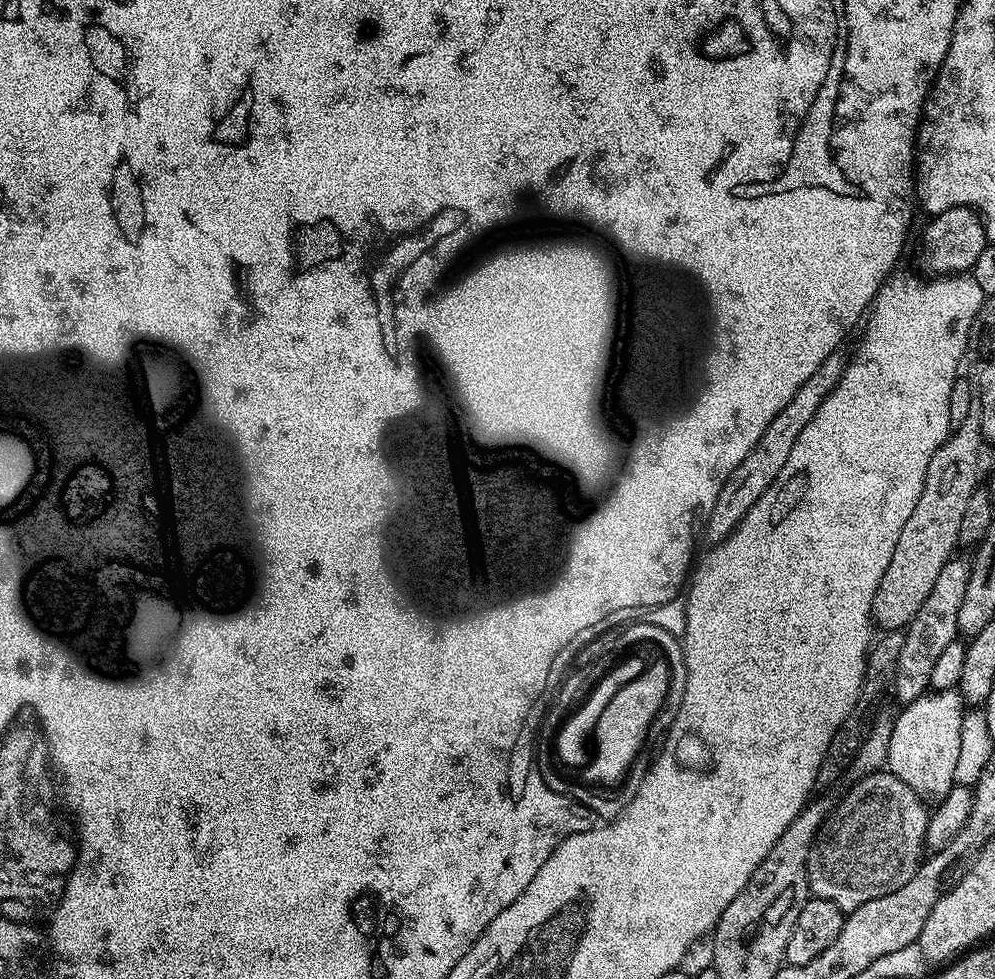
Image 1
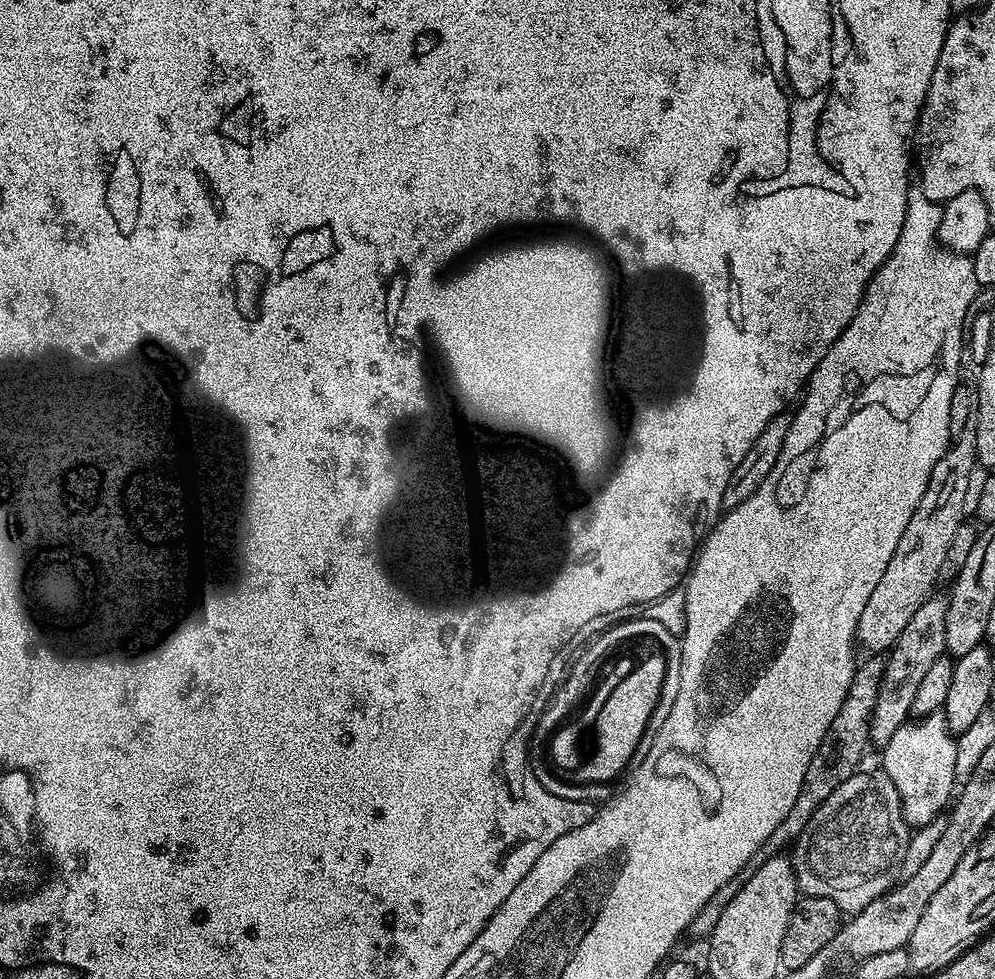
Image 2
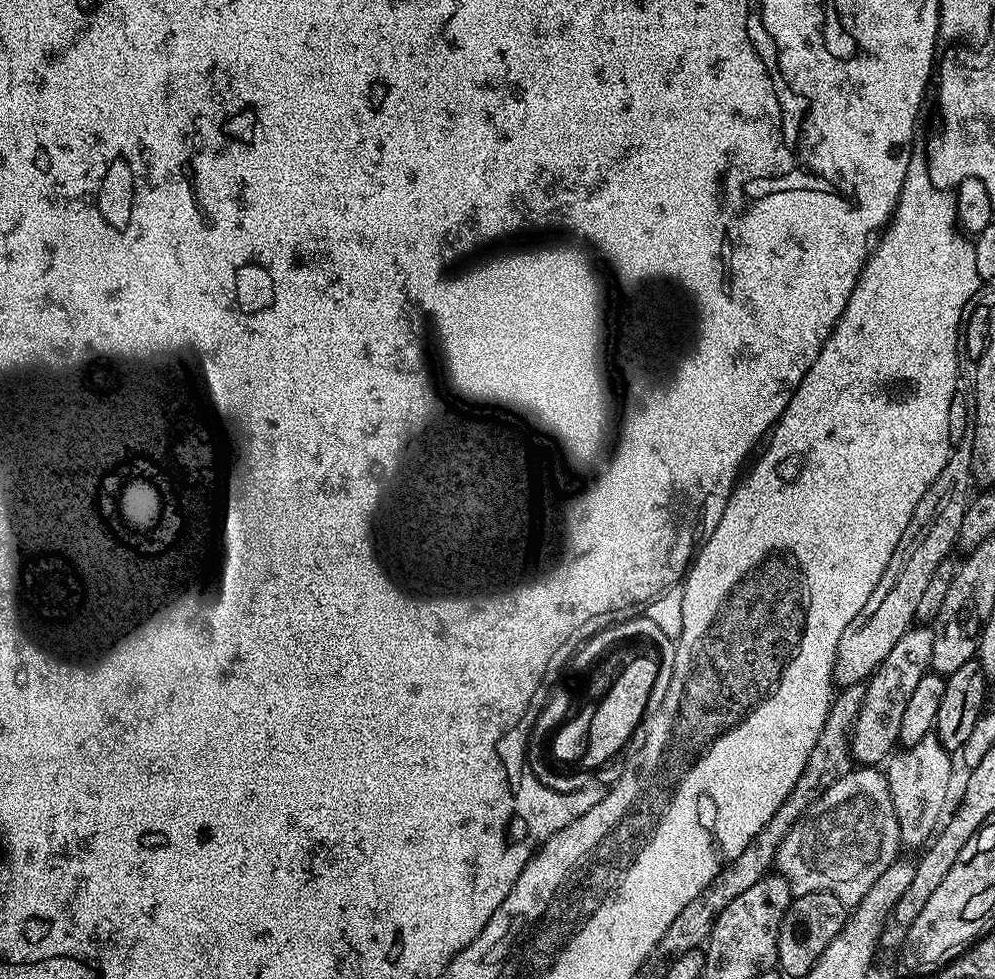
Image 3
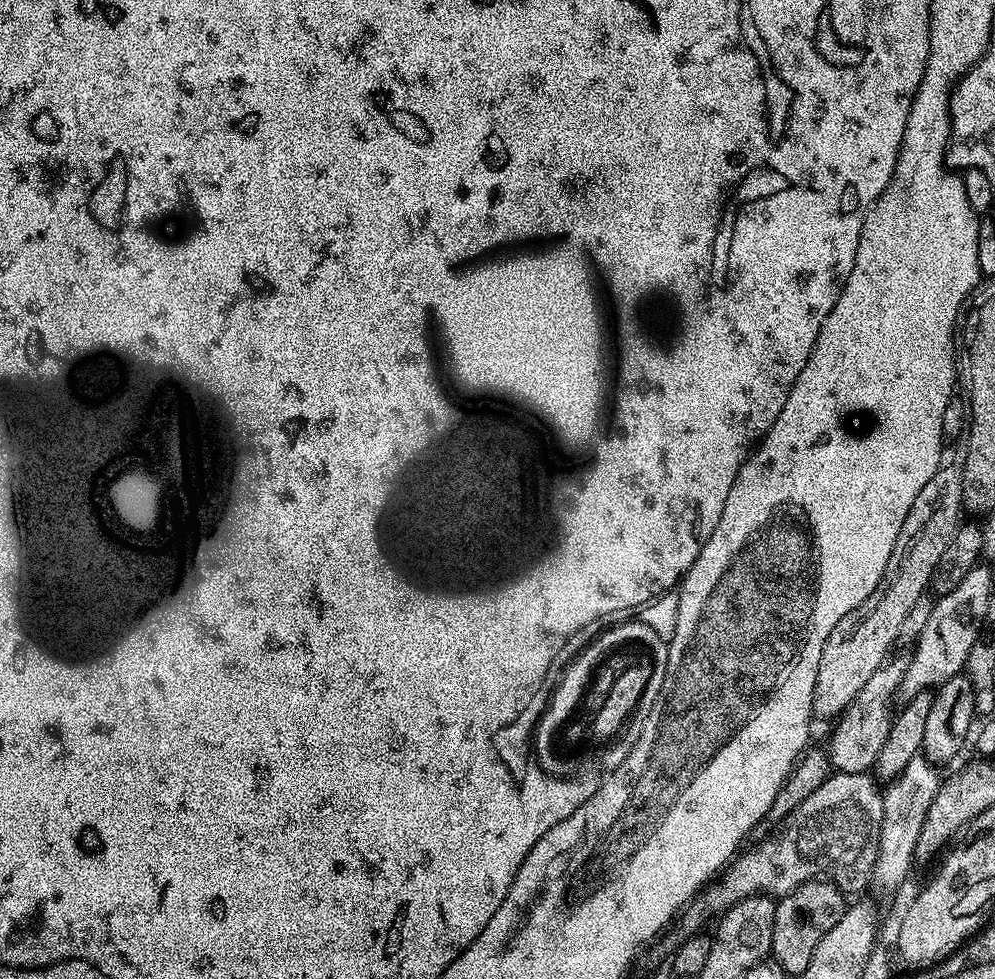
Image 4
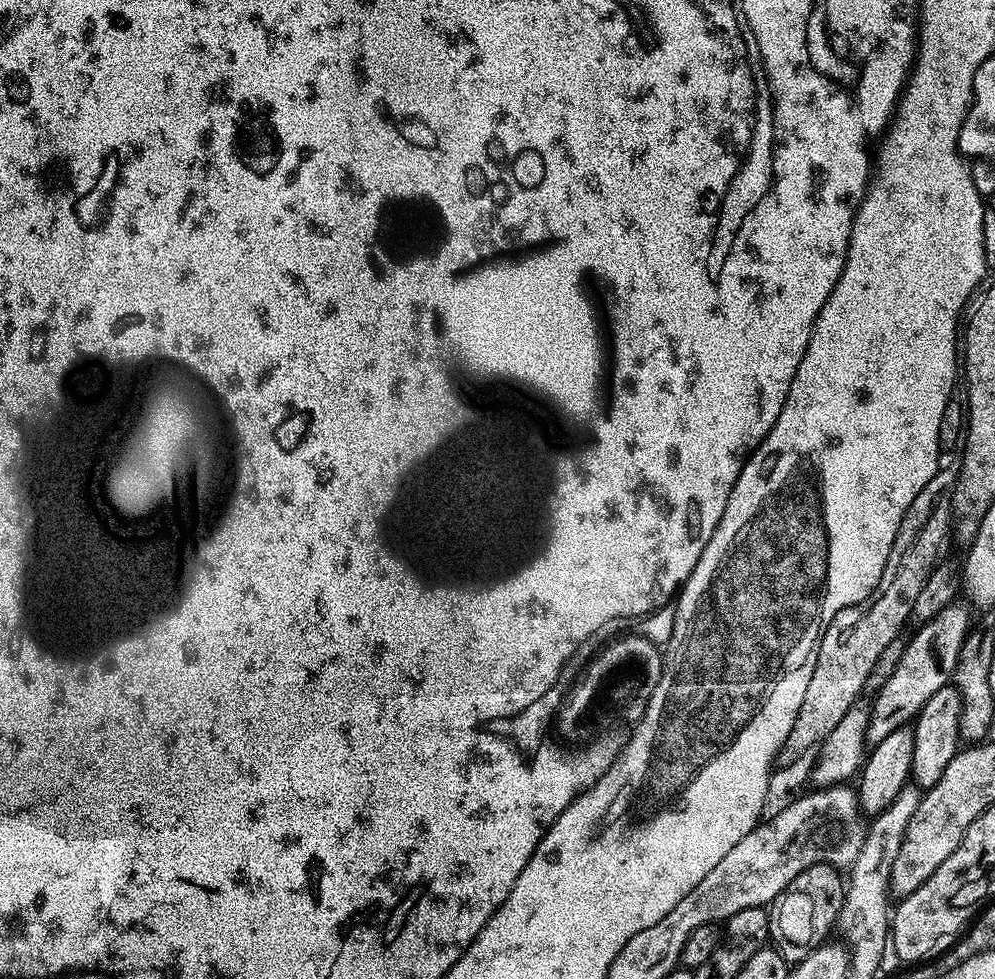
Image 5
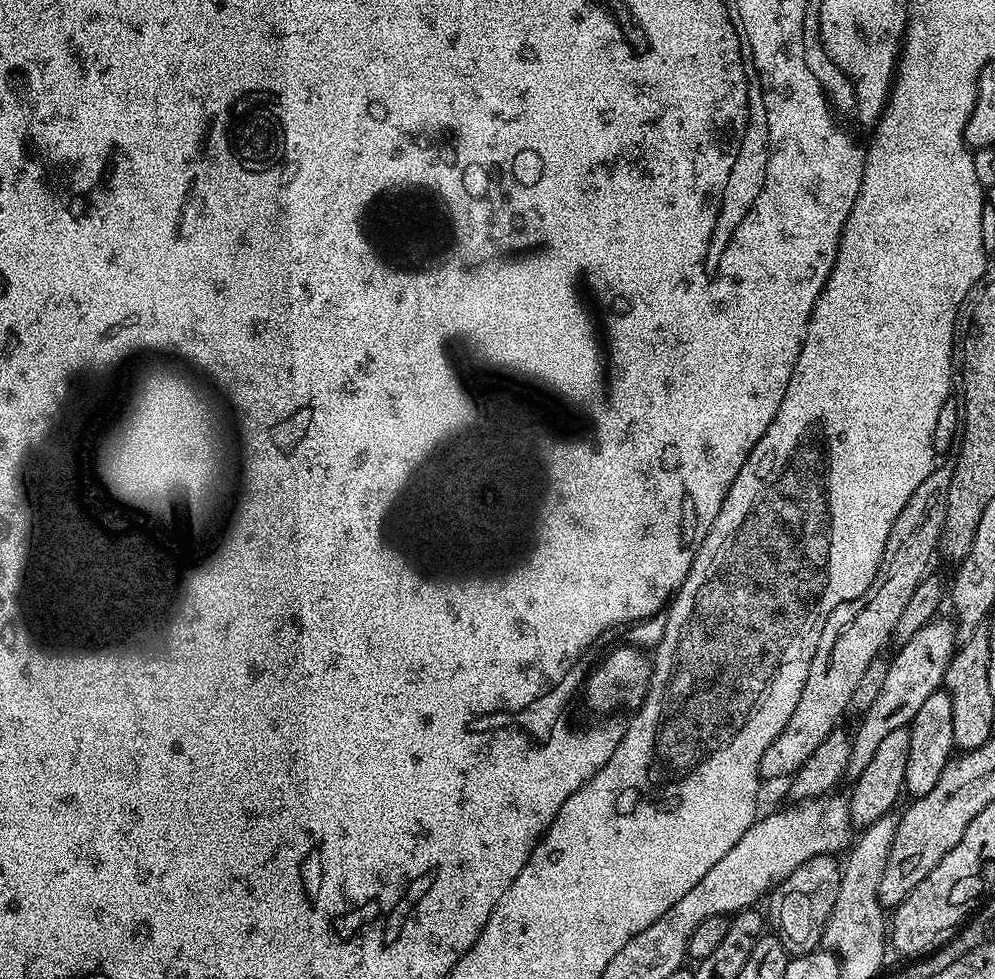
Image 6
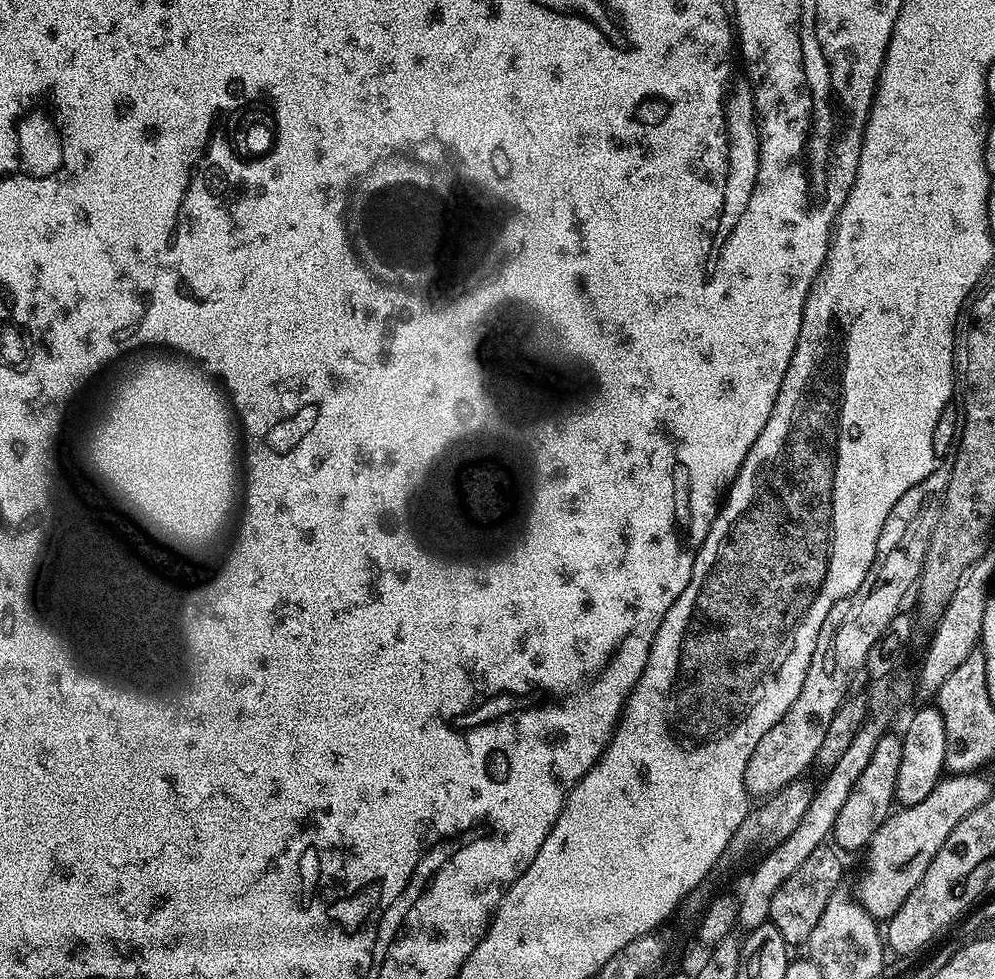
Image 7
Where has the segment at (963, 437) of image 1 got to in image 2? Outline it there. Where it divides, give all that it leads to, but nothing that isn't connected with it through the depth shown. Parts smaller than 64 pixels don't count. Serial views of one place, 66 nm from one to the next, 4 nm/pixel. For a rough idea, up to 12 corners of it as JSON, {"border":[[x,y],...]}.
{"border":[[976,430],[951,441],[856,639],[887,653],[933,595],[978,468]]}

